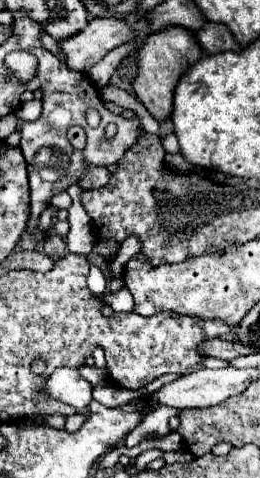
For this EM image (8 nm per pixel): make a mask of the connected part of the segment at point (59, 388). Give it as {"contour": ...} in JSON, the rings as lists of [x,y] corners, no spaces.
{"contour":[[[56,368],[38,394],[80,410],[92,402],[92,384],[84,380],[76,368]]]}

